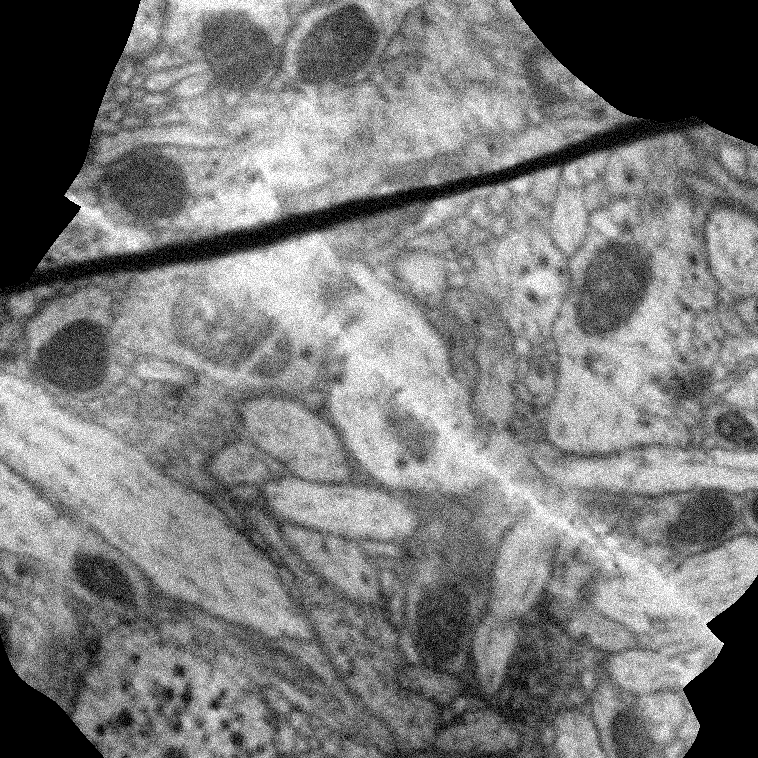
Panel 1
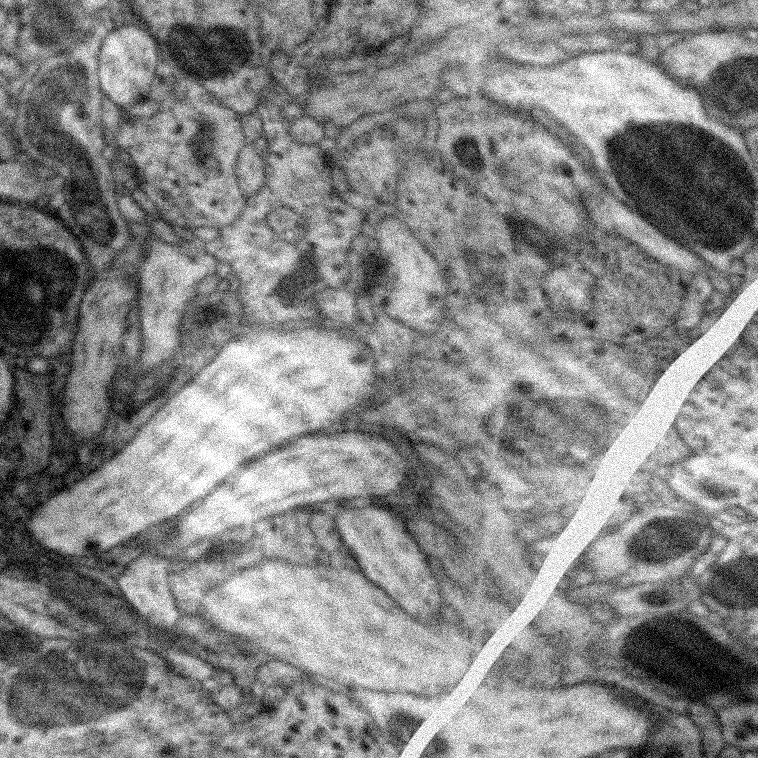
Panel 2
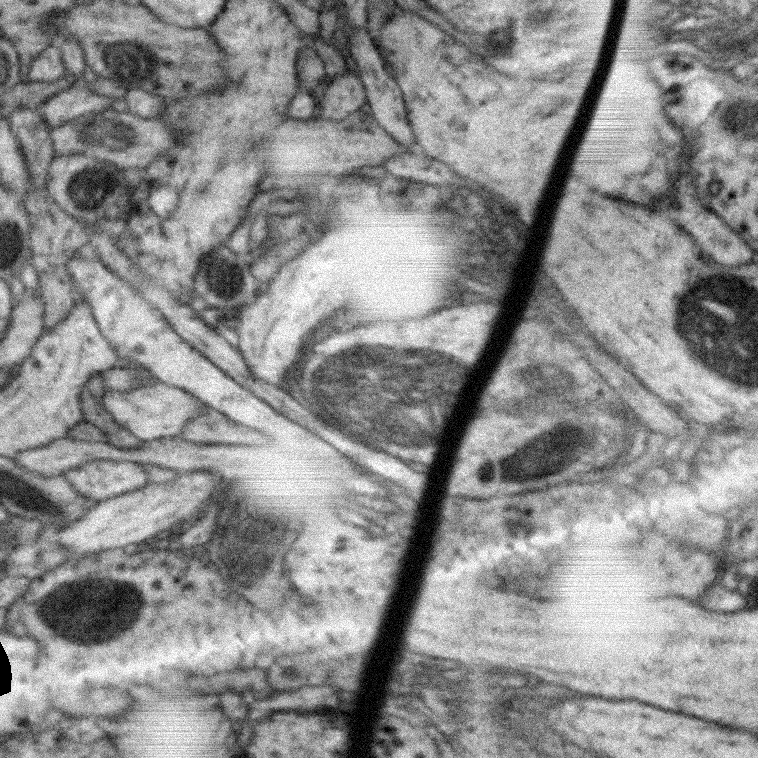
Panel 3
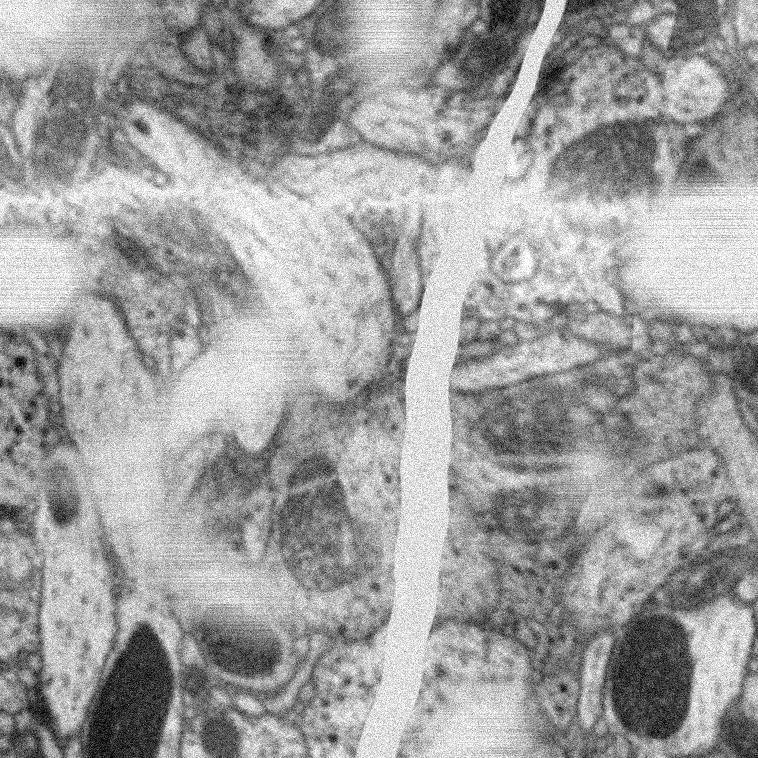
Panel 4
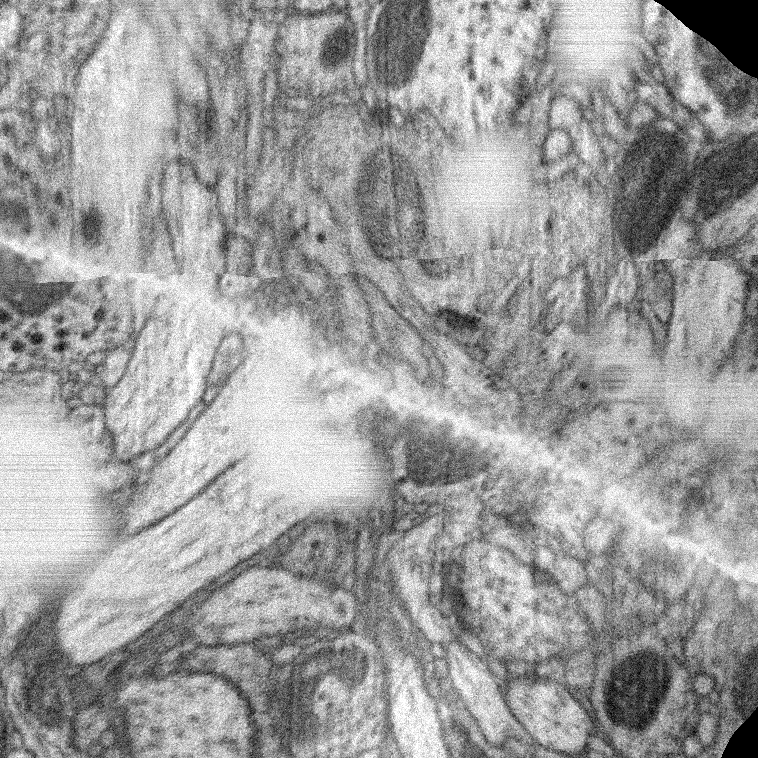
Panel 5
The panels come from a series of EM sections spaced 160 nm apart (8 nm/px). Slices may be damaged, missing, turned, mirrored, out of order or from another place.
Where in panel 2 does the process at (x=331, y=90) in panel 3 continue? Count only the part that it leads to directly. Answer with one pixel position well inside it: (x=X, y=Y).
(x=248, y=166)

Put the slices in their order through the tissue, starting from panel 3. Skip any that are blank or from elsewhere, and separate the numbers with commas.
3, 1, 4, 2, 5

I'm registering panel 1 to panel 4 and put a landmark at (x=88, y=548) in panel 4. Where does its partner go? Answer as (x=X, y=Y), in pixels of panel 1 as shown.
(x=68, y=527)

